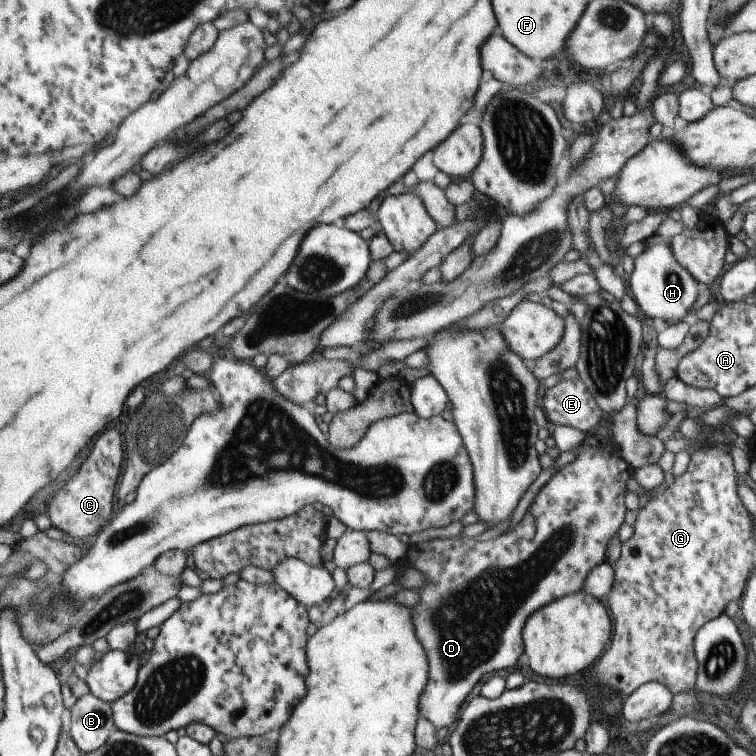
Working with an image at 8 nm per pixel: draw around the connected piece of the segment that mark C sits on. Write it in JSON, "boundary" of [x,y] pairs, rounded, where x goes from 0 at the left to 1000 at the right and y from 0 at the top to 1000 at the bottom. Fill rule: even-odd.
{"boundary":[[[146,566],[135,571],[103,619],[103,624],[90,632],[90,638],[74,651],[63,669],[63,681],[69,697],[93,706],[95,712],[122,712],[135,701],[135,697],[149,684],[151,646],[161,619],[163,608],[161,579],[159,574]]]}

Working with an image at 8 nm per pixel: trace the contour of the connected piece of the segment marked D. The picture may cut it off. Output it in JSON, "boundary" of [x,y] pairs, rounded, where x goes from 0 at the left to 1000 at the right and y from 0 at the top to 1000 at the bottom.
{"boundary":[[[772,573],[772,582],[763,594],[762,606],[750,615],[741,619],[735,627],[733,627],[722,640],[720,640],[716,648],[709,653],[704,667],[696,675],[693,685],[669,706],[663,705],[656,712],[648,712],[643,717],[638,714],[628,714],[627,712],[619,712],[615,705],[610,705],[602,712],[571,713],[570,716],[558,716],[557,718],[541,721],[540,730],[537,730],[536,741],[533,742],[533,750],[550,751],[553,757],[558,757],[563,762],[563,770],[558,778],[554,778],[553,786],[556,786],[556,794],[553,794],[553,804],[545,815],[545,825],[550,831],[550,844],[553,849],[558,852],[561,862],[563,862],[563,870],[566,870],[566,902],[556,918],[556,926],[553,926],[553,942],[556,948],[569,952],[577,963],[591,963],[603,952],[606,939],[608,934],[615,929],[616,921],[622,917],[624,910],[634,902],[638,894],[646,889],[653,889],[653,886],[669,886],[669,884],[677,884],[685,870],[692,864],[692,847],[690,833],[698,820],[698,815],[704,815],[709,807],[714,807],[717,802],[728,799],[728,794],[735,794],[735,791],[743,791],[743,788],[751,788],[759,783],[765,783],[767,778],[772,775],[772,767],[775,762],[780,759],[780,754],[788,751],[792,746],[799,745],[802,733],[802,725],[804,725],[806,716],[813,706],[817,706],[820,696],[825,693],[828,668],[825,667],[825,657],[828,656],[828,638],[836,628],[836,622],[832,614],[821,603],[821,598],[816,587],[806,581],[796,579],[780,573]]]}

